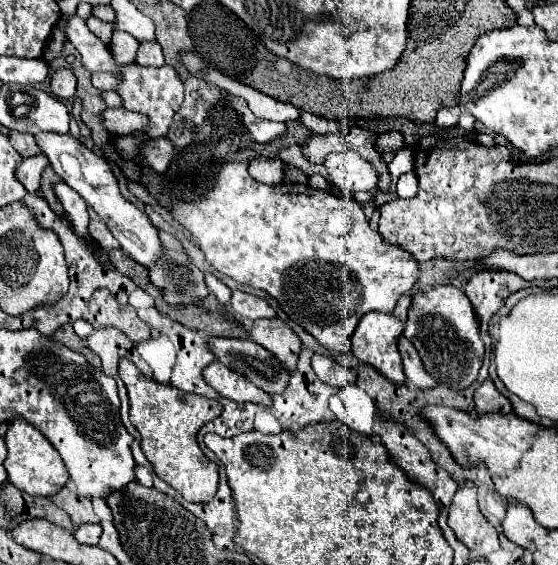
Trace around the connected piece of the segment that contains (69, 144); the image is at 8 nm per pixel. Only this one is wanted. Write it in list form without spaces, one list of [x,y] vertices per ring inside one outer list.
[[[36,133],[36,143],[42,149],[42,153],[48,157],[52,169],[68,183],[80,197],[104,219],[108,229],[112,231],[114,239],[120,243],[124,253],[138,261],[144,267],[152,267],[160,255],[166,251],[158,237],[158,229],[152,225],[148,215],[140,211],[134,203],[130,203],[118,189],[118,181],[110,171],[110,165],[106,159],[94,155],[88,147],[84,147],[76,137],[70,133],[60,135],[60,133]]]

